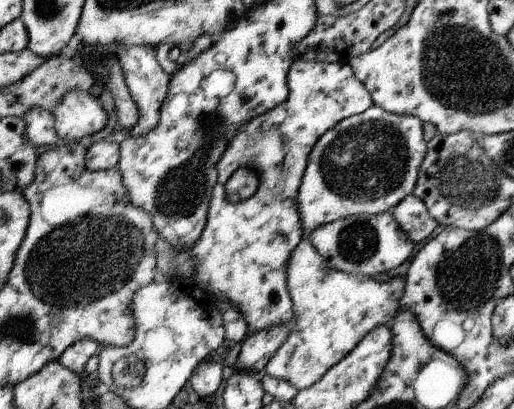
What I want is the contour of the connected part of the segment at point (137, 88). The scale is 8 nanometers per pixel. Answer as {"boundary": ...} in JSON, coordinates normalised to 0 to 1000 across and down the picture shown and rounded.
{"boundary":[[[228,110],[226,142],[233,152],[243,205],[253,220],[255,240],[268,264],[265,306],[249,323],[241,323],[243,337],[267,340],[298,323],[311,298],[313,269],[331,230],[333,186],[313,166],[304,144],[302,117],[270,110]]]}

